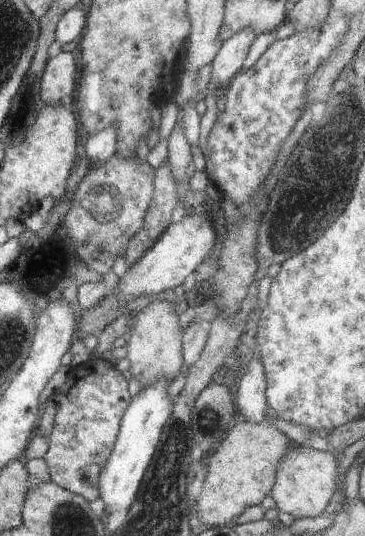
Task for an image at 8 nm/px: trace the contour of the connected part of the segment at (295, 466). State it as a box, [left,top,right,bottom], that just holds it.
[272,441,337,520]

